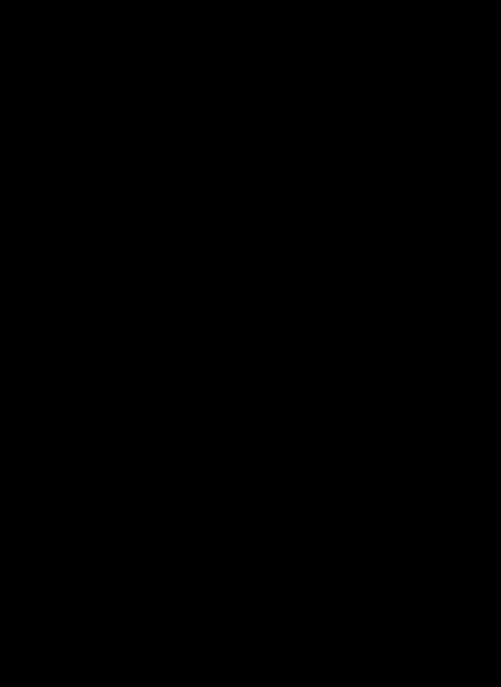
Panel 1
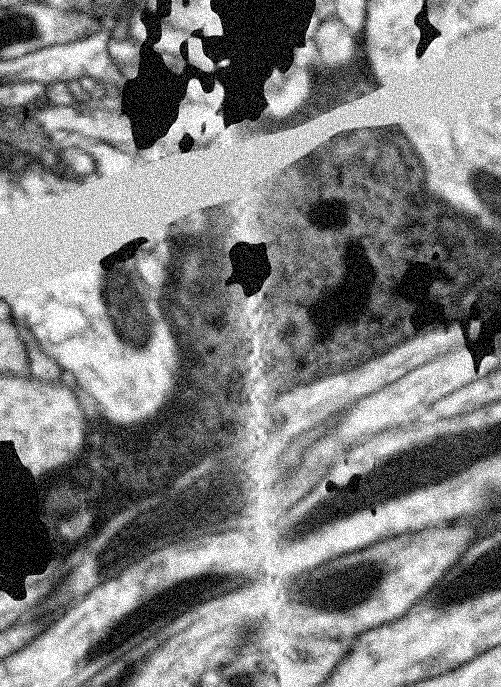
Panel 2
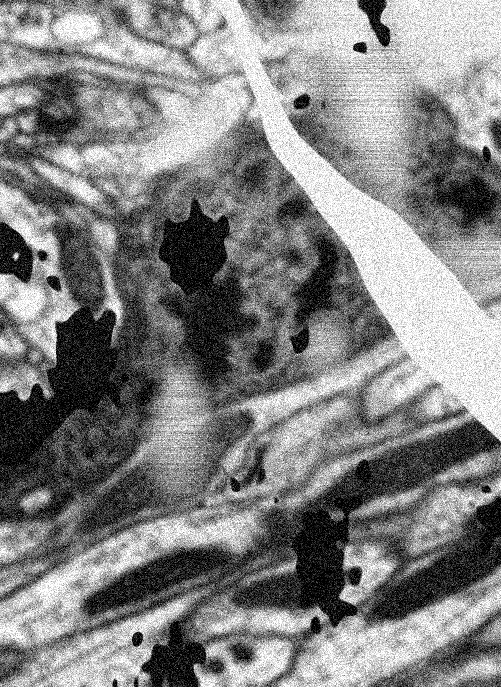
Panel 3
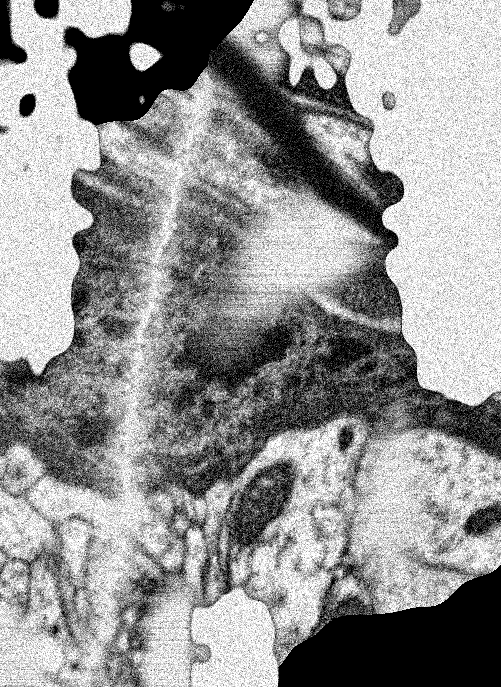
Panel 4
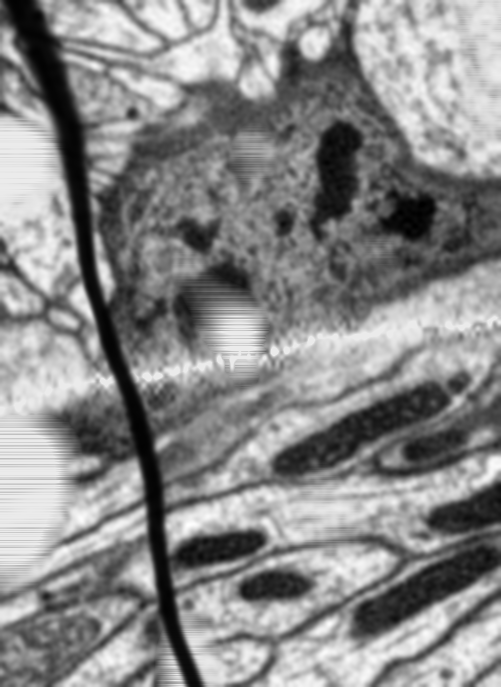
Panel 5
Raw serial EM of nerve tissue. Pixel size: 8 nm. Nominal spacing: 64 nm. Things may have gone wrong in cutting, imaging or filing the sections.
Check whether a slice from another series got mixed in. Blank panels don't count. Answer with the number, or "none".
none

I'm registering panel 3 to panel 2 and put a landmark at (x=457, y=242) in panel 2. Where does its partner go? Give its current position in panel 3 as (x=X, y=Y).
(x=482, y=199)

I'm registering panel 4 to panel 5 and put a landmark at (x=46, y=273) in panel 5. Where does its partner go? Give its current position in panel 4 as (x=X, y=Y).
(x=326, y=531)

